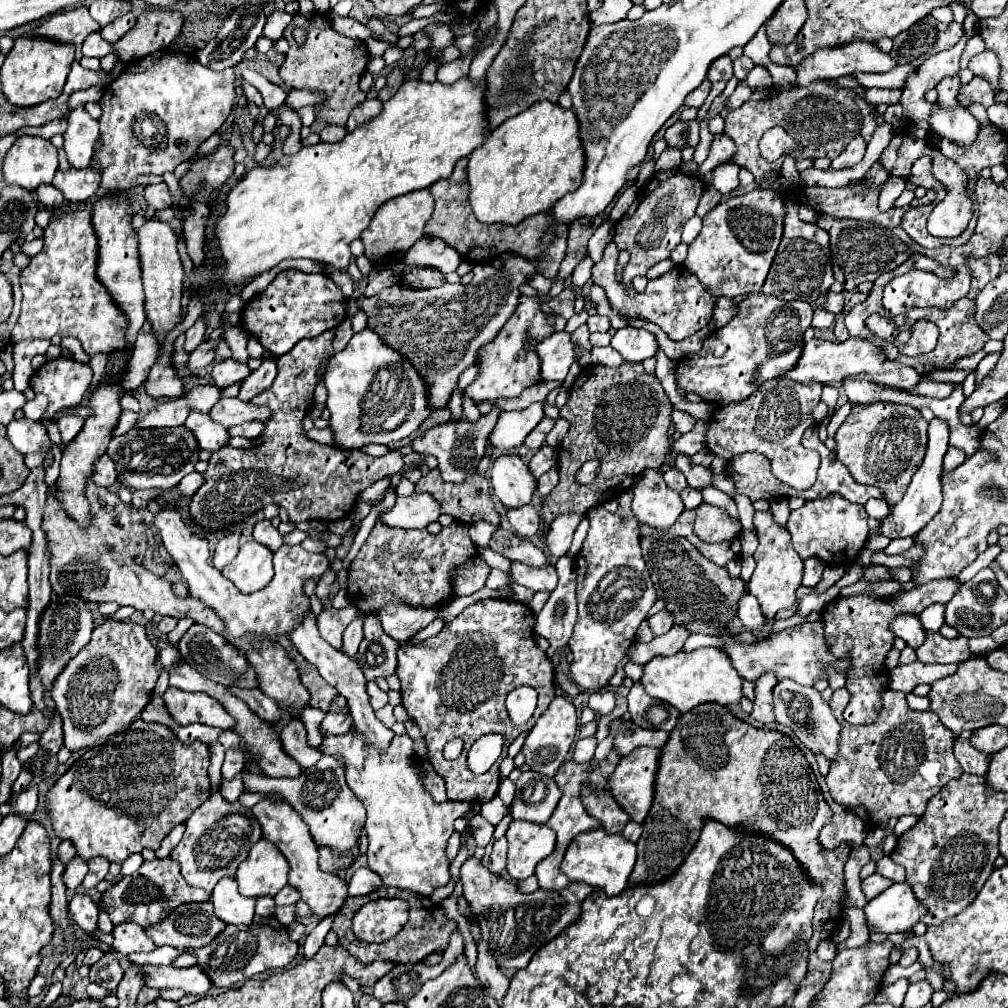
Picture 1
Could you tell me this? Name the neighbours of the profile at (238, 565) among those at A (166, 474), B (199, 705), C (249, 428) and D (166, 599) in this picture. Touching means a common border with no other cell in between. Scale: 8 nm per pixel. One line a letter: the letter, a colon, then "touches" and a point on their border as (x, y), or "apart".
A: apart
B: apart
C: apart
D: apart

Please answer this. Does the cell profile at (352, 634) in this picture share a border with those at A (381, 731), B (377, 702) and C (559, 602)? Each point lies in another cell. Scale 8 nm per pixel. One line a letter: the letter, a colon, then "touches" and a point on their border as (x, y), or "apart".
A: touches (347, 655)
B: apart
C: apart

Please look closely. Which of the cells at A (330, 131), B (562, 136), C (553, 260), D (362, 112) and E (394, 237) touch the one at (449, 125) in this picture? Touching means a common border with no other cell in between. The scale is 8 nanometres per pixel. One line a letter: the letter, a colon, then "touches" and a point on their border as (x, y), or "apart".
A: touches (335, 142)
B: touches (481, 144)
C: touches (451, 172)
D: touches (369, 120)
E: touches (388, 201)

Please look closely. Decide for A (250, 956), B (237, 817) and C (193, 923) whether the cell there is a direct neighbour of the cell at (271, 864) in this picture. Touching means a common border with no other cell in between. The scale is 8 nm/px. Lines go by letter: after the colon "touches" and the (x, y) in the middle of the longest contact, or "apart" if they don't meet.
A: apart
B: touches (247, 855)
C: apart

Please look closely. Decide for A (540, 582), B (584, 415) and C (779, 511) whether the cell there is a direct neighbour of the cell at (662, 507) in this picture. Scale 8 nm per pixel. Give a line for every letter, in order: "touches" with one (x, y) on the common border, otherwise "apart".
A: apart
B: touches (640, 473)
C: apart

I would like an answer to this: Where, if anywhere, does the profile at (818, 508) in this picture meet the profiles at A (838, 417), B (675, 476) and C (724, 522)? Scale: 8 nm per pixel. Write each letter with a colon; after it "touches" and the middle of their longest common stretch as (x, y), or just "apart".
A: apart
B: apart
C: apart

